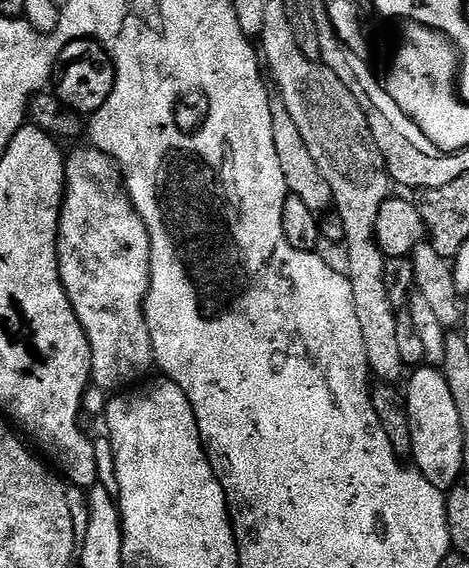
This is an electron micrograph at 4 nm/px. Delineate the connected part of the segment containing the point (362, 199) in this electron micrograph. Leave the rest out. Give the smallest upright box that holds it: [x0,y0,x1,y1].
[260,21,404,384]

